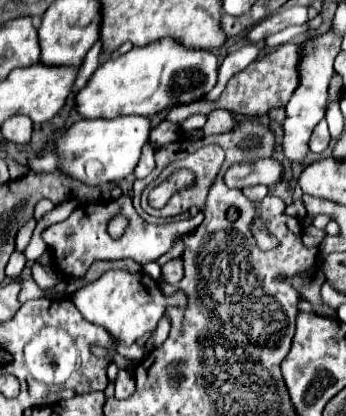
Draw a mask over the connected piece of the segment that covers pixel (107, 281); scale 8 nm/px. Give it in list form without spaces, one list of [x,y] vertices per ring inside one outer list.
[[[107,271],[95,283],[89,283],[77,293],[73,293],[71,301],[87,321],[105,327],[113,335],[113,339],[117,341],[119,355],[125,355],[135,361],[141,361],[147,353],[145,347],[137,345],[137,339],[145,333],[151,333],[165,309],[173,305],[173,299],[161,293],[155,279],[145,273],[129,271]]]

